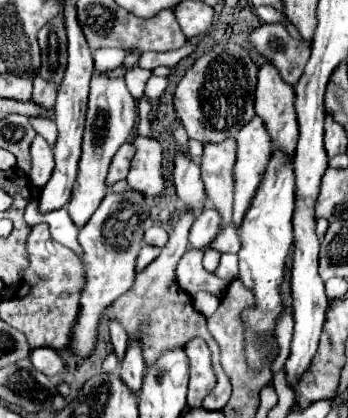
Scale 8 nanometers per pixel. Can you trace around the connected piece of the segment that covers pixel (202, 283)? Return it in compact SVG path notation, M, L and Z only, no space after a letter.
M188 250L184 258L178 262L176 280L182 286L182 290L186 290L188 294L204 290L222 300L228 292L228 282L206 272L202 268L202 256L204 256L202 250Z

